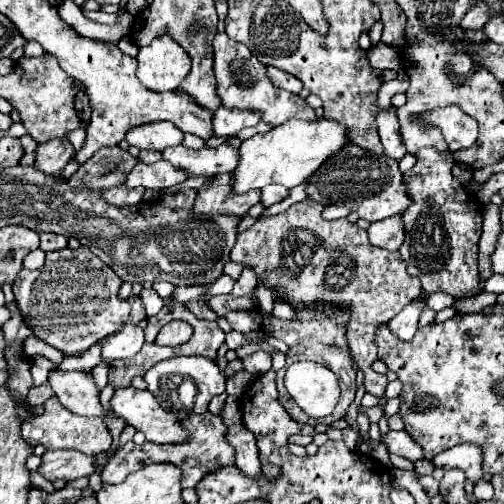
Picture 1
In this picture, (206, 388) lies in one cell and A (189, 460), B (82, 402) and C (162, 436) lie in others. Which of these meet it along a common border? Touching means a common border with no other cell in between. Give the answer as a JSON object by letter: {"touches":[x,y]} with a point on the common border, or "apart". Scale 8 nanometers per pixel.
{"A":{"touches":[193,412]},"B":"apart","C":{"touches":[161,405]}}

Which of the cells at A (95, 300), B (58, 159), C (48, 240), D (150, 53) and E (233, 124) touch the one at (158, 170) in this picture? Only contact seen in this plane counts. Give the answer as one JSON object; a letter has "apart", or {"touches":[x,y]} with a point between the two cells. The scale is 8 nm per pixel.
{"A":"apart","B":"apart","C":"apart","D":"apart","E":"apart"}

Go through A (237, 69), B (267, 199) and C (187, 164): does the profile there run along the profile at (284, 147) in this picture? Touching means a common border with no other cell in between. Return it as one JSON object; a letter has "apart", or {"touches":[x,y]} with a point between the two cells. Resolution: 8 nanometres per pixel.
{"A":{"touches":[294,118]},"B":{"touches":[276,183]},"C":{"touches":[237,161]}}

